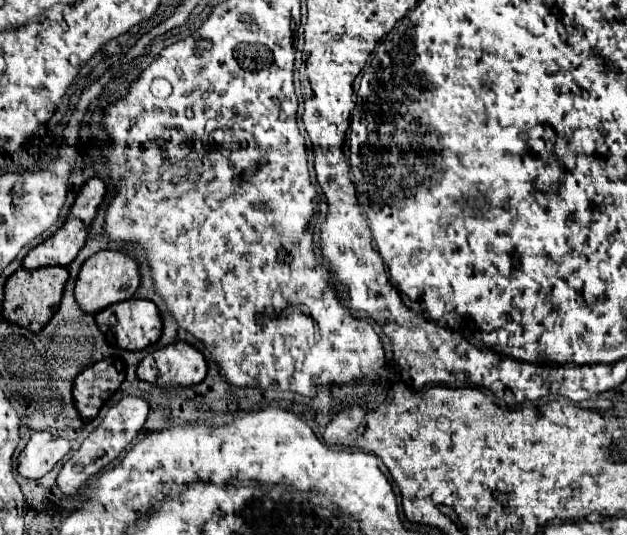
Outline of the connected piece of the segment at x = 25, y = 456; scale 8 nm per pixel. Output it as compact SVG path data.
M35 431L17 459L17 471L21 477L37 481L49 473L57 461L69 453L71 445L67 439L53 437L47 431Z

